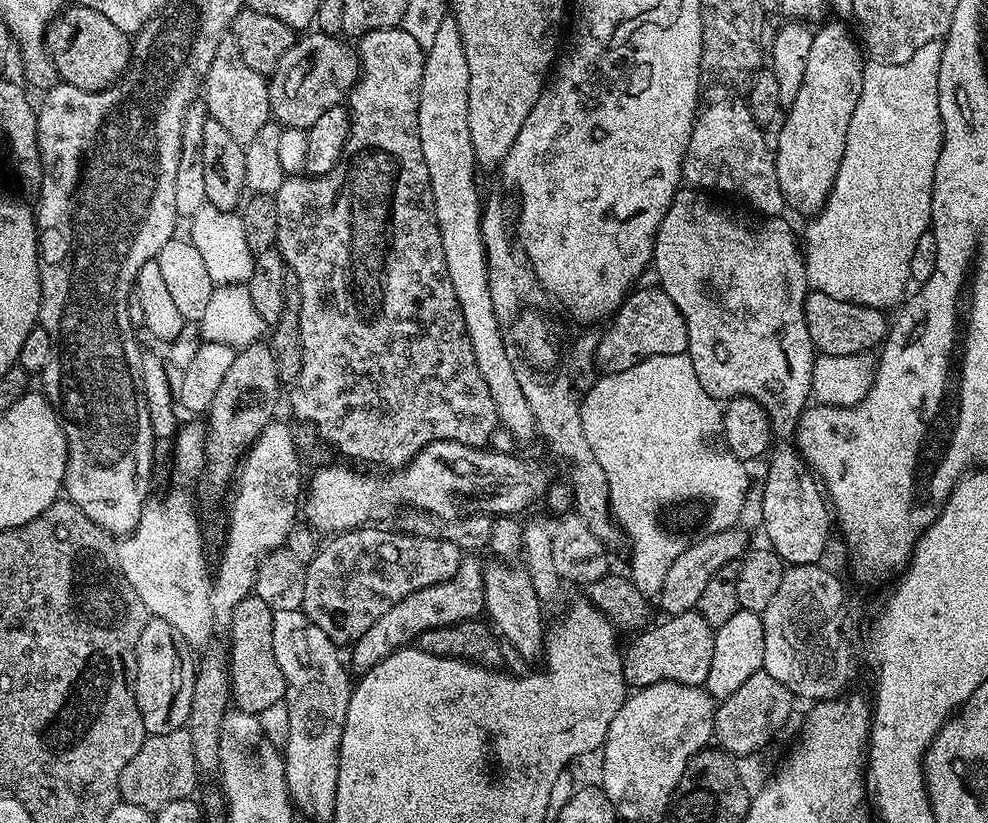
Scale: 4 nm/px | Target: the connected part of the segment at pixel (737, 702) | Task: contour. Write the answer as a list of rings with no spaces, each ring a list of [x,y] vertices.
[[[764,671],[750,674],[730,698],[719,701],[714,714],[714,740],[733,757],[752,756],[772,740],[772,735],[792,716],[794,697],[791,690],[778,678],[770,678]]]

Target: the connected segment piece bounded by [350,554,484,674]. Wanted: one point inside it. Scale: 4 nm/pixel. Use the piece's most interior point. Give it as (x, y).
(460, 598)

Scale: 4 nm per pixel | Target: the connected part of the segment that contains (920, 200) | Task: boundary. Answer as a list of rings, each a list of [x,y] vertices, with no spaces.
[[[940,40],[926,42],[910,62],[901,64],[881,64],[868,62],[864,65],[862,78],[862,94],[858,94],[858,106],[854,106],[854,115],[850,117],[850,130],[846,130],[846,150],[842,154],[842,162],[838,166],[838,174],[834,178],[834,186],[826,198],[823,208],[807,221],[808,229],[802,232],[802,251],[809,285],[822,294],[830,294],[830,298],[845,300],[851,304],[868,304],[871,308],[899,305],[905,299],[904,287],[909,287],[910,258],[914,254],[914,246],[918,246],[918,238],[929,231],[932,223],[932,187],[934,186],[934,166],[938,166],[938,154],[944,145],[944,127],[938,110],[938,70],[942,62],[943,43]]]

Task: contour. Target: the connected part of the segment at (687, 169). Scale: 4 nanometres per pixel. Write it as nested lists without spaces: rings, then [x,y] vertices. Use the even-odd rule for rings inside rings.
[[[743,99],[716,100],[705,108],[703,105],[699,109],[696,121],[692,124],[688,153],[684,155],[683,183],[693,190],[711,190],[713,193],[729,192],[732,196],[741,196],[756,211],[756,214],[764,218],[781,215],[786,208],[784,195],[782,186],[778,186],[776,158],[769,141],[768,144],[764,141],[764,132],[765,129],[754,122],[748,105]]]

